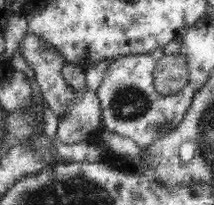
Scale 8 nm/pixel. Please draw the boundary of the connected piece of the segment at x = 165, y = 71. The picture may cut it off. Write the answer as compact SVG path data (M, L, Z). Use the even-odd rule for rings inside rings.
M163 56L154 71L154 86L157 92L166 96L177 93L187 85L189 73L186 68L184 56Z

